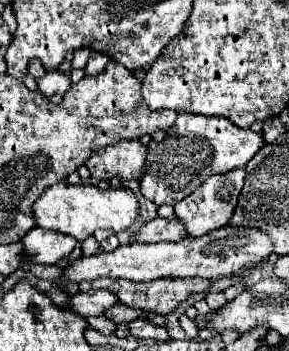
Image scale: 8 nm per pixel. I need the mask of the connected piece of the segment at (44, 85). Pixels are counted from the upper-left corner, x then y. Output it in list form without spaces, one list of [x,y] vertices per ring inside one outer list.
[[[46,72],[40,80],[36,80],[38,84],[38,92],[44,96],[44,98],[50,98],[54,94],[64,94],[68,88],[70,88],[70,78],[62,72]]]

